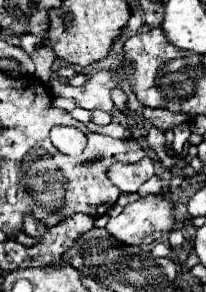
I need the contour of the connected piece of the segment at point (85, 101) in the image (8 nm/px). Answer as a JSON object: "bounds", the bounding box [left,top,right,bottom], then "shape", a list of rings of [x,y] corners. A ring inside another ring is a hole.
{"bounds":[51,71,119,111],"shape":[[[97,71],[95,75],[91,75],[87,79],[87,83],[83,87],[71,87],[67,83],[63,83],[61,79],[53,79],[51,81],[51,93],[53,95],[61,95],[67,99],[73,99],[79,107],[95,111],[113,111],[113,99],[111,99],[111,91],[119,87],[119,79],[115,79],[117,75],[111,71]]]}

